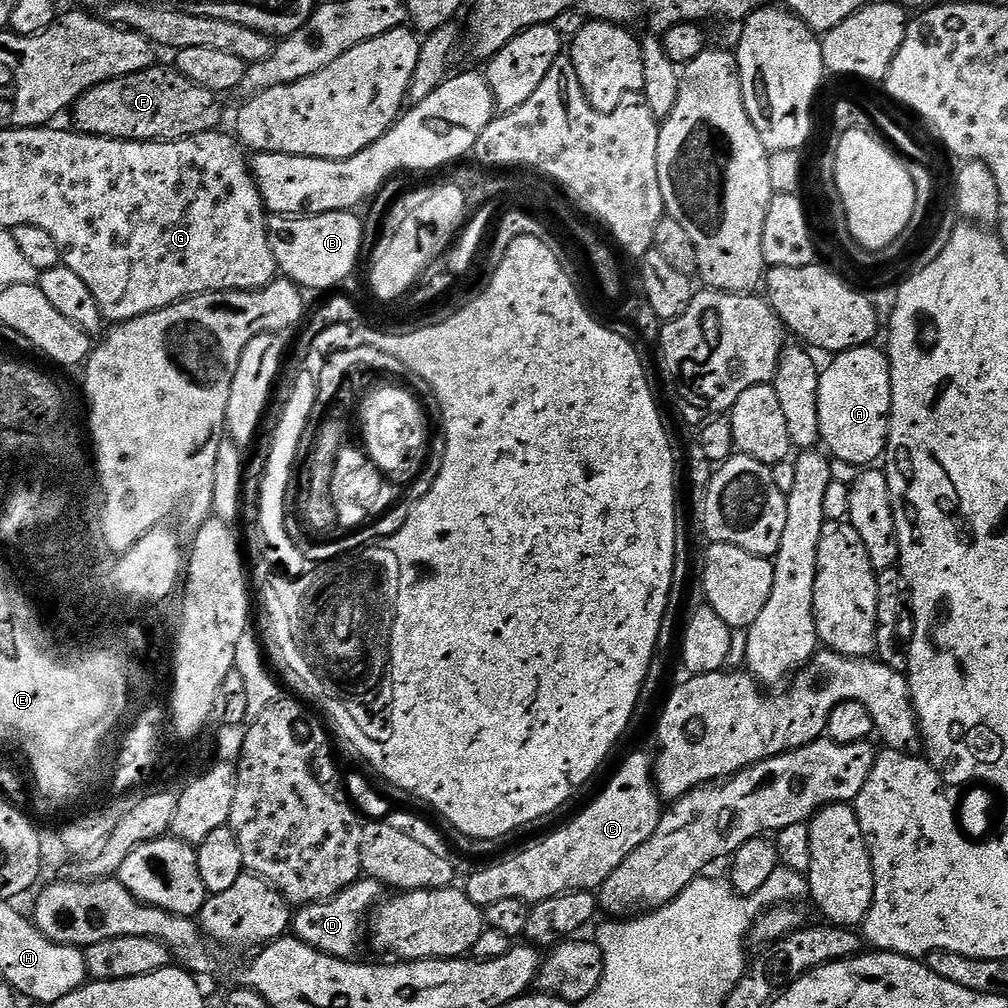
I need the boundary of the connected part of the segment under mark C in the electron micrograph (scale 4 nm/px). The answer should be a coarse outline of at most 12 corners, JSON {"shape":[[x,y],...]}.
{"shape":[[636,752],[565,828],[478,869],[482,910],[598,890],[658,830]]}

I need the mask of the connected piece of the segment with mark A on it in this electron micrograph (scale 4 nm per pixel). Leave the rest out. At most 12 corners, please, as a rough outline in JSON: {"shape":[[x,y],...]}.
{"shape":[[876,346],[821,371],[823,447],[875,465],[888,447],[892,383]]}

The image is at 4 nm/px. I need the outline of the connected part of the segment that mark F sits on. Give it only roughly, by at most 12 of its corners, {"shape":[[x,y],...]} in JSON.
{"shape":[[175,67],[102,82],[75,131],[181,140],[221,127],[220,100]]}

